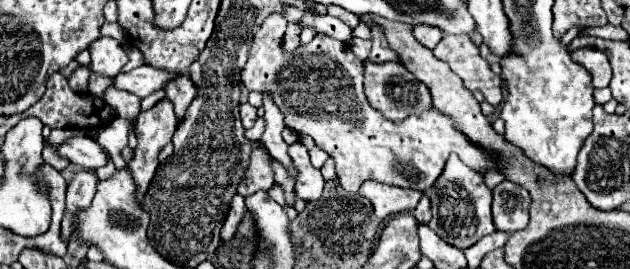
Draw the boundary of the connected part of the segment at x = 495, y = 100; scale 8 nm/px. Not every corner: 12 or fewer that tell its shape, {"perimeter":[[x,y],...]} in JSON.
{"perimeter":[[467,34],[443,36],[433,54],[495,108],[501,78]]}

